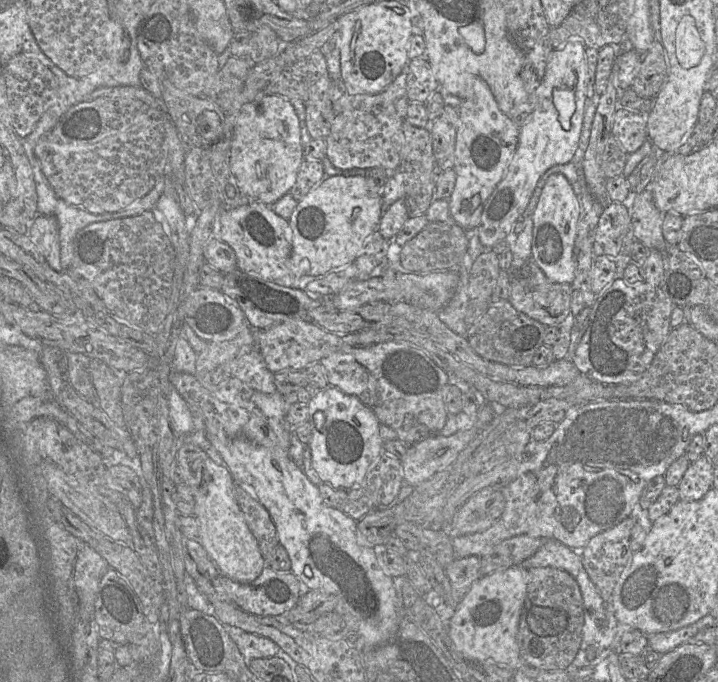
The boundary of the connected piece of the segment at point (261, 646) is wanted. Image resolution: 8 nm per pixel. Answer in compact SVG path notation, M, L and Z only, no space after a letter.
M236 627L229 630L232 641L248 662L254 658L269 658L281 653L280 647L271 639L245 632Z

